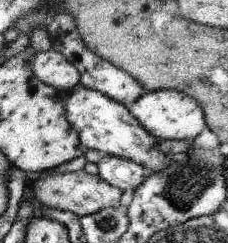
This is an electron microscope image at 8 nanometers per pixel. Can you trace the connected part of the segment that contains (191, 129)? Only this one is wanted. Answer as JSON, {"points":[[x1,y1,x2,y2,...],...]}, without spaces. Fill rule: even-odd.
{"points":[[177,90,147,92,130,107,130,113,146,129,146,133,158,140,194,141,202,129,206,129,205,113,202,113,200,104,188,94]]}

